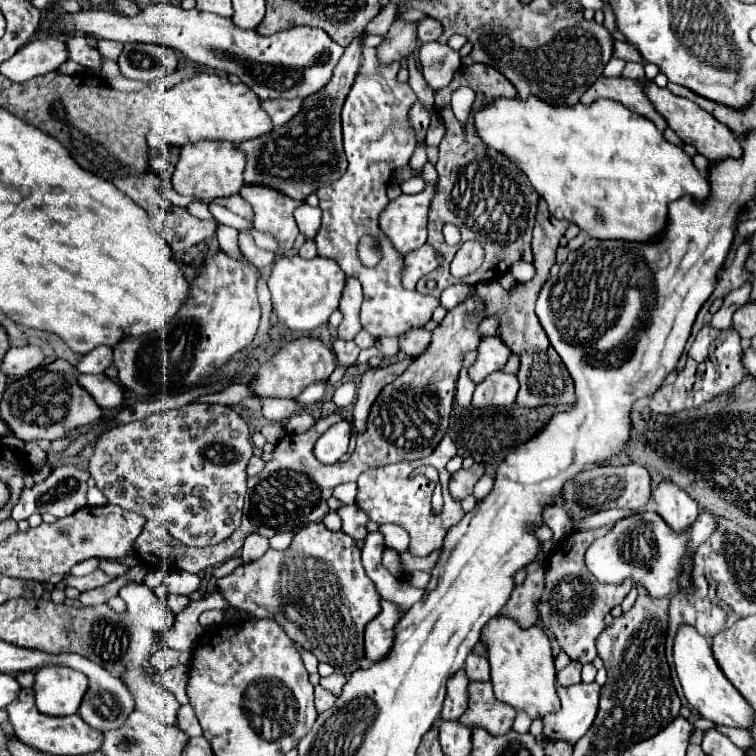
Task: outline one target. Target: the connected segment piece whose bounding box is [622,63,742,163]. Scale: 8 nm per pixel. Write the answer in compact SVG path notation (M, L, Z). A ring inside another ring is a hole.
M626 63L622 77L626 79L634 79L634 81L642 81L644 83L644 93L650 99L650 103L654 105L654 109L666 119L668 127L688 145L694 145L696 151L700 155L704 155L708 161L720 161L724 157L740 157L742 155L742 147L738 143L738 139L732 135L732 131L728 131L728 127L724 127L720 121L716 121L712 115L708 115L708 111L704 111L702 107L698 107L696 103L684 99L684 97L676 97L674 93L670 93L668 89L660 89L654 81L646 79L642 63Z

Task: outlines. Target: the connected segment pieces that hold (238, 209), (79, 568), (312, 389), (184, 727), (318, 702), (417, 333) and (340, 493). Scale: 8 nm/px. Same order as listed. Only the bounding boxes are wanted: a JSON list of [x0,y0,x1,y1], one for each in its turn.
[[214,195,252,219],[69,558,98,576],[296,381,328,405],[176,705,202,737],[314,685,336,713],[398,327,430,355],[334,483,356,505]]

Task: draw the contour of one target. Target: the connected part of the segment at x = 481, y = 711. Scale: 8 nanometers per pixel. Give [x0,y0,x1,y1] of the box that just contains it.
[460,681,516,735]

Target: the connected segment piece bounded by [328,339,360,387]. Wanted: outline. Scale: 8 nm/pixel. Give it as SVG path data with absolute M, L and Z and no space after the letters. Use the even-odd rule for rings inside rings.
M336 339L332 349L336 353L338 365L336 365L336 369L334 369L334 373L330 375L328 381L330 381L330 385L338 387L338 385L342 385L342 379L348 373L348 369L356 363L360 349L358 349L358 345L354 341L342 341L342 339Z

